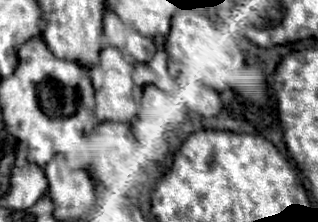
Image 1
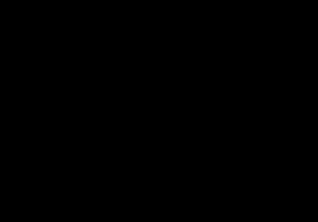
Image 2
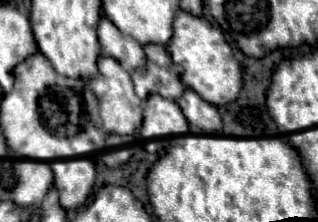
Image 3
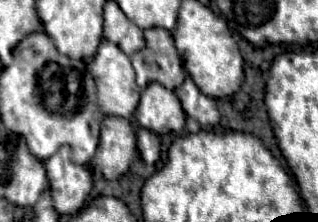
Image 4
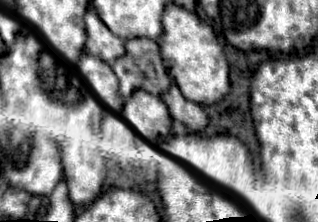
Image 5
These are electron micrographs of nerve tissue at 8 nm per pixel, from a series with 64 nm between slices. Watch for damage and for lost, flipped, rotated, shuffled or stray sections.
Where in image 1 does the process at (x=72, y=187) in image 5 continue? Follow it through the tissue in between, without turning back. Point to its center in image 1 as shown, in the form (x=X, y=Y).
(x=71, y=191)

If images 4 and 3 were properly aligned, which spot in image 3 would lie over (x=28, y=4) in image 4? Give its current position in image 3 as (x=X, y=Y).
(x=21, y=26)

